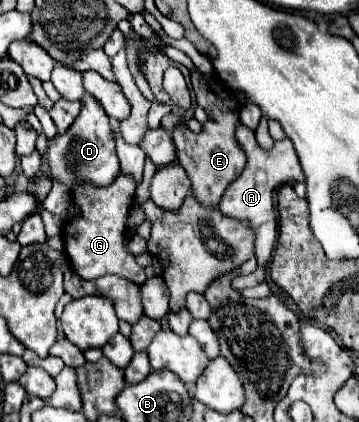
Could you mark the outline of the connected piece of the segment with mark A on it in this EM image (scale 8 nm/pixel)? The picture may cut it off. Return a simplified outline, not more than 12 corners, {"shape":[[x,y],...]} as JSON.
{"shape":[[237,124],[247,166],[219,210],[255,232],[259,266],[271,258],[278,220],[273,190],[305,182],[289,138],[263,150]]}

